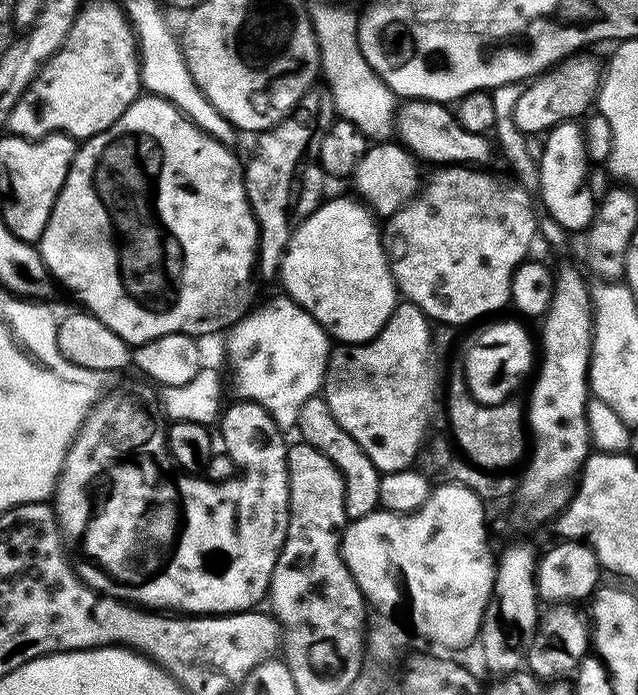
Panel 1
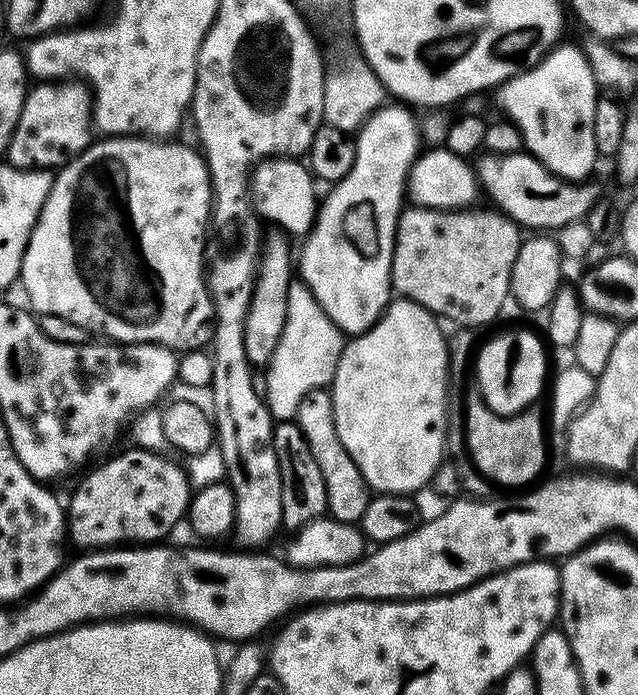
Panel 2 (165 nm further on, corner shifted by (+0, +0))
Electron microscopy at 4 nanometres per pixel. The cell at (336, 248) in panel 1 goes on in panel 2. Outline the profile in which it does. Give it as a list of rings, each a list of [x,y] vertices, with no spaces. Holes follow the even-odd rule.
[[[390,102],[371,113],[358,128],[352,168],[346,176],[333,183],[325,200],[323,197],[317,209],[316,224],[305,237],[302,252],[298,254],[301,281],[331,322],[350,336],[360,335],[372,327],[392,298],[392,260],[397,222],[406,200],[409,170],[420,152],[420,126],[410,111],[405,105]]]

